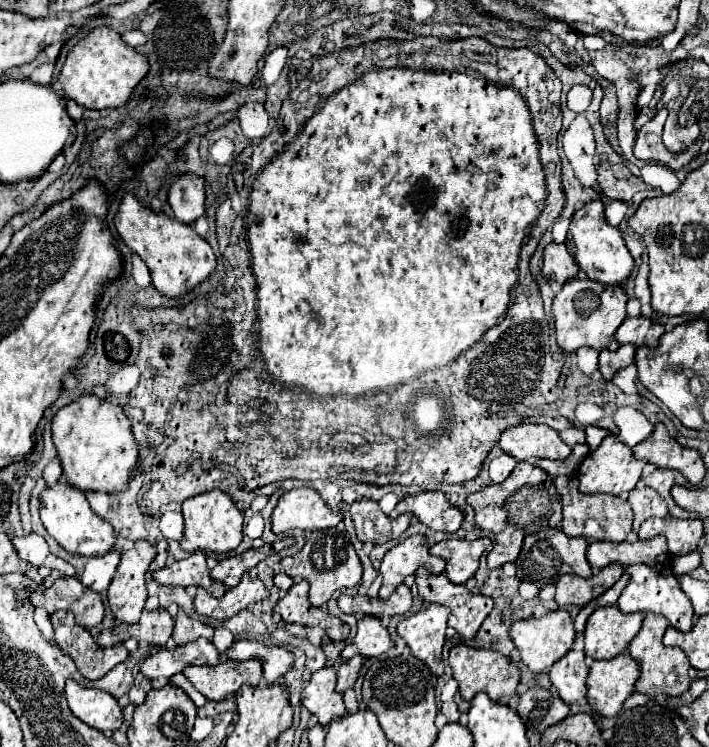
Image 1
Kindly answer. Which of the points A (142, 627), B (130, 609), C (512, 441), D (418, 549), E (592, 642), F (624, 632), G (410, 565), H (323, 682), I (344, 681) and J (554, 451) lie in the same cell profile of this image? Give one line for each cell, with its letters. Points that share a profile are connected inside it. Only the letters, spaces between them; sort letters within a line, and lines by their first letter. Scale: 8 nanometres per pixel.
A
B
C J
D G
E F
H
I

